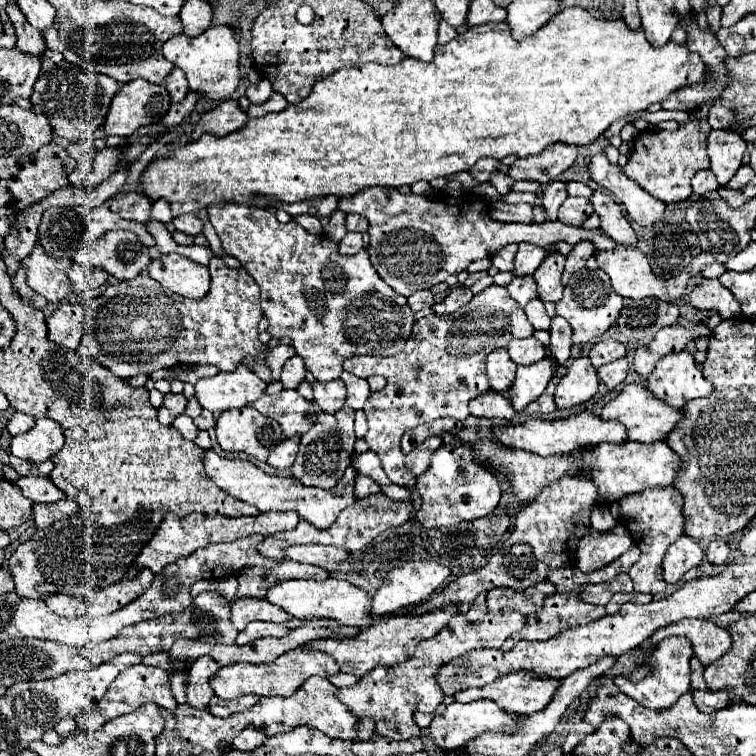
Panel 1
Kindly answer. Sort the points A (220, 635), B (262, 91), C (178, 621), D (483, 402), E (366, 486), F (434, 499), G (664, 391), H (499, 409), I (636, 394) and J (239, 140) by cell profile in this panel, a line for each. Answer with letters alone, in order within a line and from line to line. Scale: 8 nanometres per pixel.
A C
B
D H
E
F
G
I
J

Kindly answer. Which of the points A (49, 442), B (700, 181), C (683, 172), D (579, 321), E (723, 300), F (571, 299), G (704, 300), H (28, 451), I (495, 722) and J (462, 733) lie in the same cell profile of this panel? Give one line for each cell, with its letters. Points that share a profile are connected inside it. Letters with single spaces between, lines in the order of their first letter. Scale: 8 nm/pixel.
A H
B
C
D F
E G
I J

